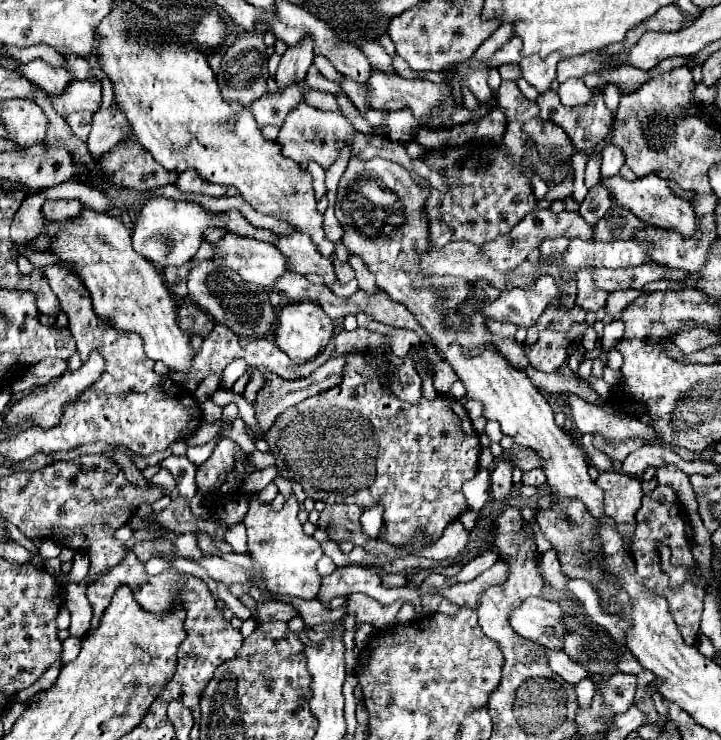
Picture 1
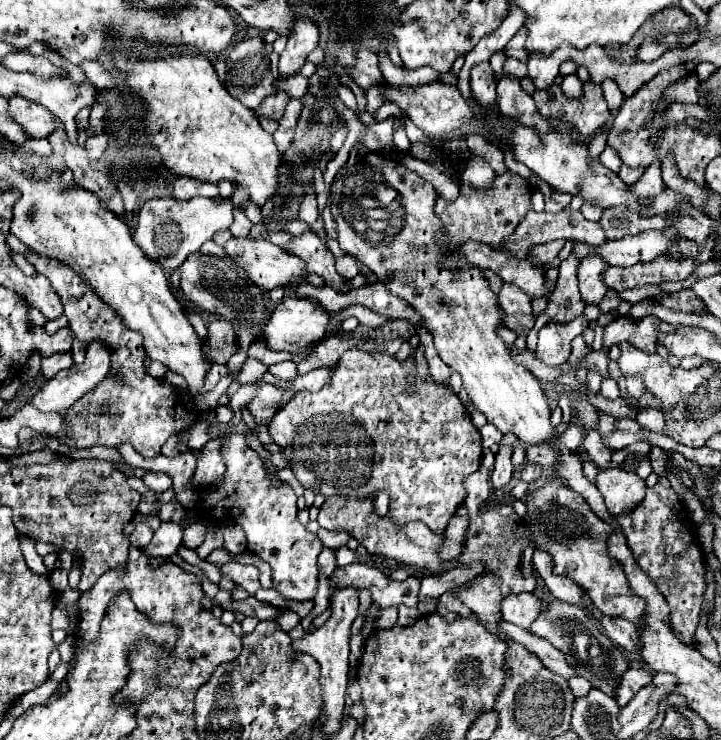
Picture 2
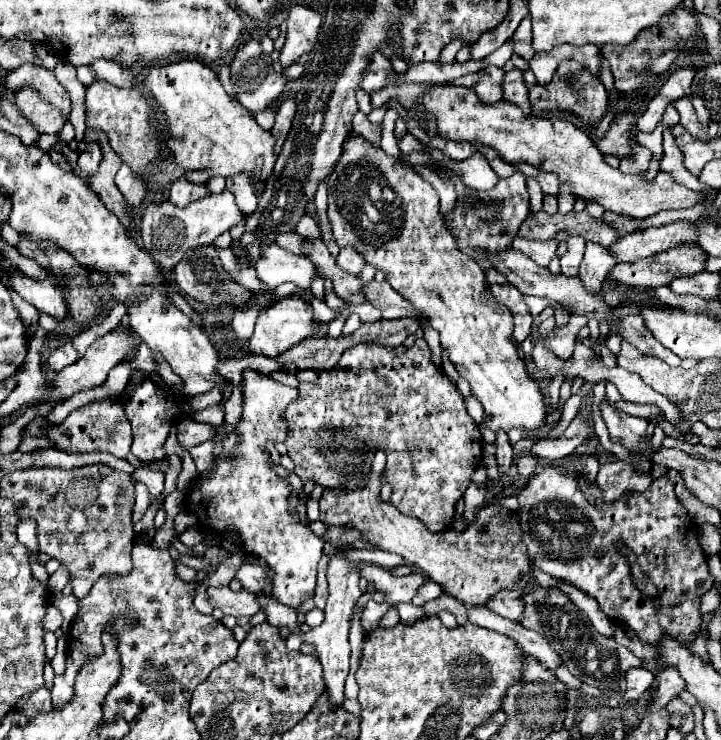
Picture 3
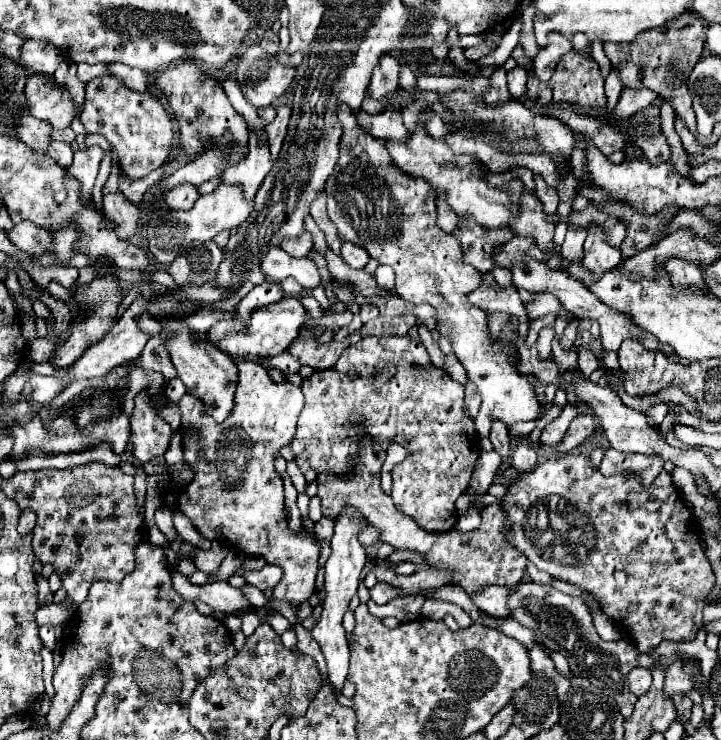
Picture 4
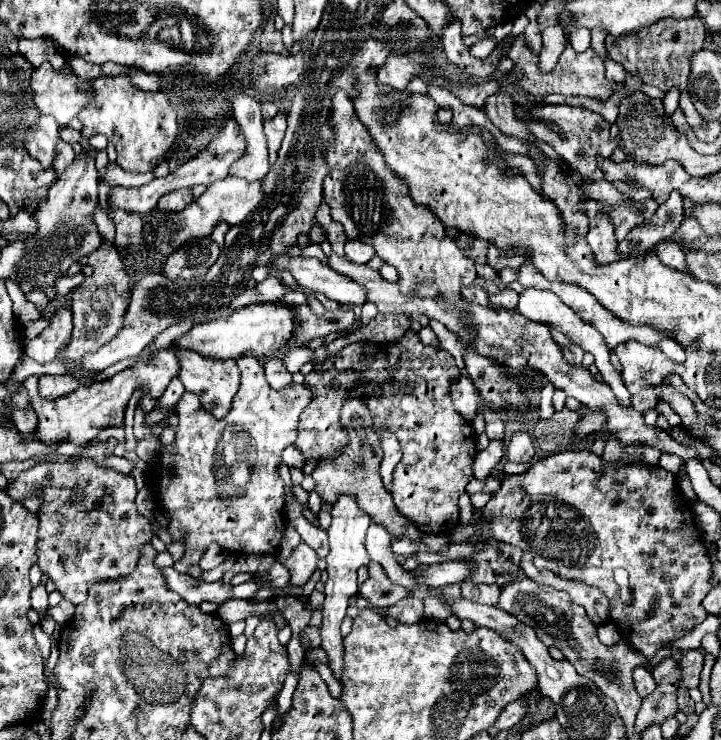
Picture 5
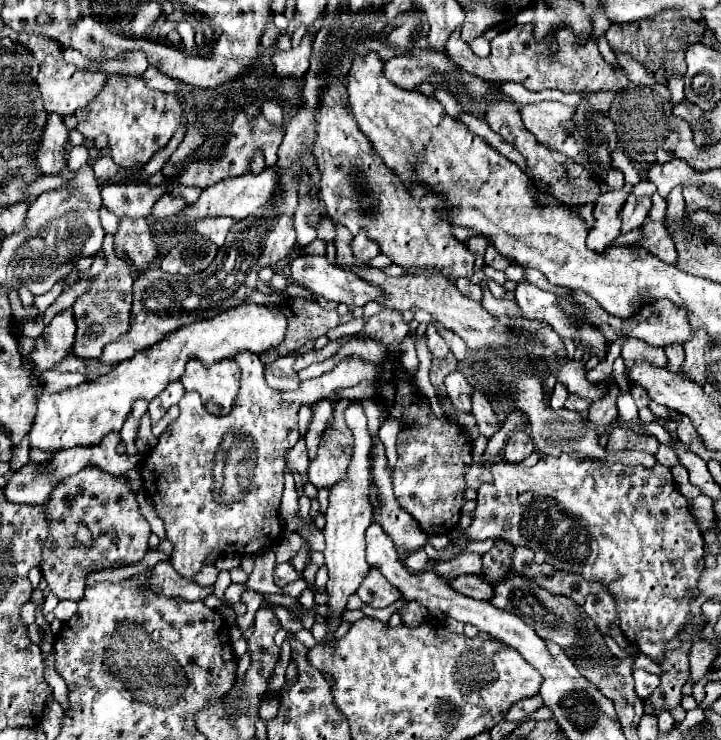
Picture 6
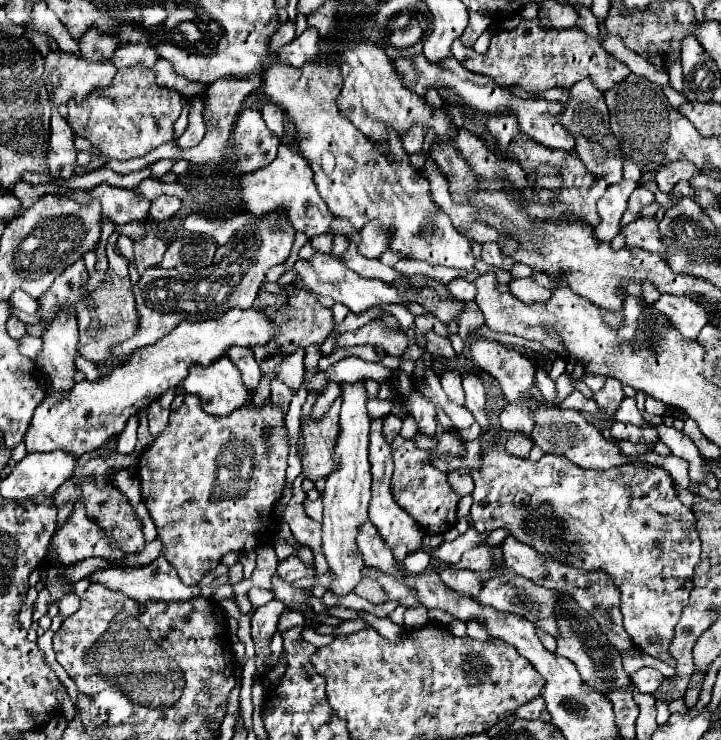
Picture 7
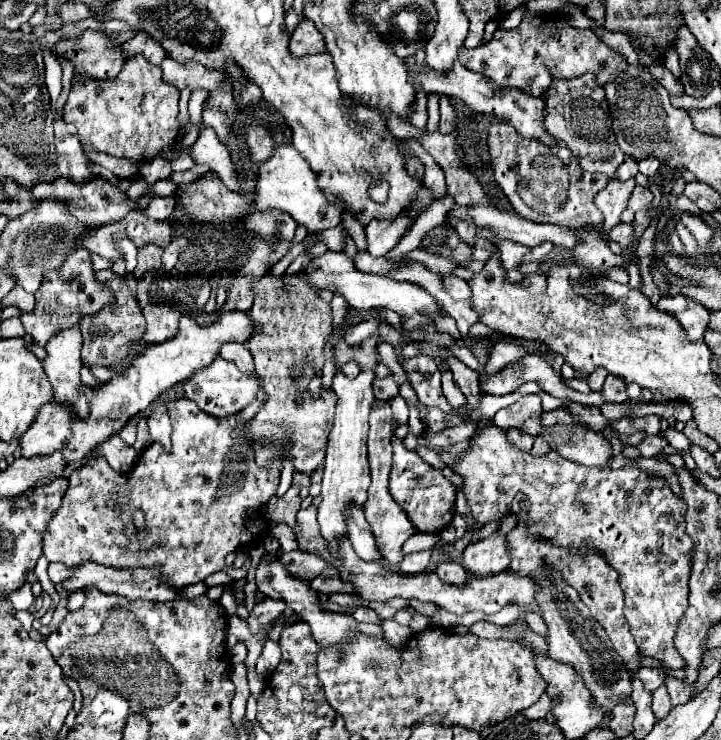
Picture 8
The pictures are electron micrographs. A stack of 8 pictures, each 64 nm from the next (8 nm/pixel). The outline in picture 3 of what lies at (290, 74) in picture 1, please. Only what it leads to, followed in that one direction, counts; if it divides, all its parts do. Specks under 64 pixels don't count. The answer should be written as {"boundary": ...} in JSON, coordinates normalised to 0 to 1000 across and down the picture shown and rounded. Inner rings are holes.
{"boundary":[[[405,8],[399,19],[399,51],[388,70],[388,89],[399,92],[424,70],[430,70],[441,57],[444,19],[424,8]]]}

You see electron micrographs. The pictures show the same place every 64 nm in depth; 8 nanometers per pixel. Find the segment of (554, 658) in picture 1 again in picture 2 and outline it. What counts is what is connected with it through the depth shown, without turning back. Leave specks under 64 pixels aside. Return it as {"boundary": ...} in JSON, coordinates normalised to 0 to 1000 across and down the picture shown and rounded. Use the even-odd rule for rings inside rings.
{"boundary":[[[699,838],[693,841],[693,846],[699,849],[699,854],[702,854],[705,859],[710,859],[710,865],[727,870],[730,876],[738,876],[738,881],[743,881],[743,886],[749,886],[752,897],[755,897],[757,903],[763,903],[766,908],[771,908],[774,914],[779,914],[779,916],[785,916],[785,919],[793,916],[793,914],[802,914],[799,905],[785,895],[782,884],[779,884],[777,878],[771,878],[757,862],[749,862],[749,859],[735,857],[735,854],[721,854],[721,849],[716,849],[716,846],[710,846],[710,843],[702,843]]]}

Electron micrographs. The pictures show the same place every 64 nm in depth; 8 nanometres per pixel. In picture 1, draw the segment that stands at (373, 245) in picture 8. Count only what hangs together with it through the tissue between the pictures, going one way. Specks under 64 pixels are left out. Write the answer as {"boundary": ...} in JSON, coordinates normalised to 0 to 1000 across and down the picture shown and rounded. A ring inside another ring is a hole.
{"boundary":[[[463,351],[463,368],[466,368],[466,376],[469,376],[472,384],[480,384],[480,381],[485,381],[491,376],[491,365],[488,365],[488,359],[483,354],[474,357],[474,354]]]}

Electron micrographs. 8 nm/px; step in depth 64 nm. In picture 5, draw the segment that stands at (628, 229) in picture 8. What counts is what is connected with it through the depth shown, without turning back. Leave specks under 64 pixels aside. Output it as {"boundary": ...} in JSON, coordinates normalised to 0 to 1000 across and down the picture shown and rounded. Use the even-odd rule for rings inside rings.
{"boundary":[[[915,327],[913,335],[910,335],[910,346],[915,349],[915,354],[926,362],[935,362],[940,368],[949,368],[949,370],[957,370],[954,365],[954,357],[951,357],[951,346],[943,335],[938,335],[938,330],[921,330]]]}

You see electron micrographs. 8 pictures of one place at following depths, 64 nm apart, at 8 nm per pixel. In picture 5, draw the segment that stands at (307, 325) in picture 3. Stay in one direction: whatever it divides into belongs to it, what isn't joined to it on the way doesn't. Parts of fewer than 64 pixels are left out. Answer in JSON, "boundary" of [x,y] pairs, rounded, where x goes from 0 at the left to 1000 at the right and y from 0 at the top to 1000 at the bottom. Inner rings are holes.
{"boundary":[[[388,408],[386,411],[347,411],[338,416],[330,416],[316,430],[302,430],[302,432],[269,441],[244,465],[250,465],[252,470],[275,473],[280,481],[291,481],[291,484],[311,484],[311,486],[333,484],[333,481],[377,484],[405,457],[408,432],[411,432],[411,414],[397,414]]]}

